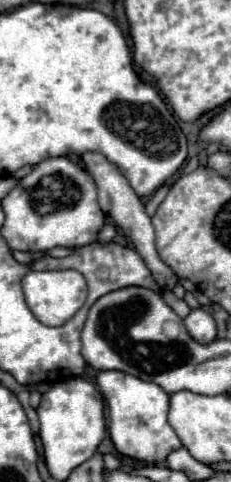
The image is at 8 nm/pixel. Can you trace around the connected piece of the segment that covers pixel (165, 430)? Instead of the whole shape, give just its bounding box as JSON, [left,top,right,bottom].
[97,370,181,464]

